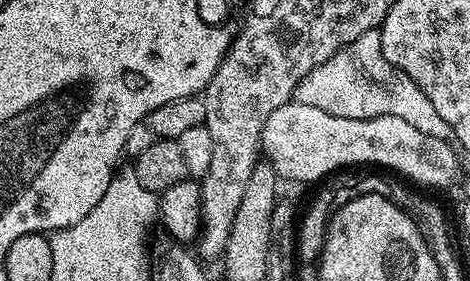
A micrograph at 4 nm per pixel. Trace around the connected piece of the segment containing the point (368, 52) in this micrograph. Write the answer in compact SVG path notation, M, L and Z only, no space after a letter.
M377 30L356 37L356 41L352 41L335 55L328 57L322 65L316 65L316 69L312 69L300 81L294 91L294 99L304 105L313 105L316 109L324 109L324 113L332 113L336 117L349 119L371 119L381 115L400 117L400 121L416 125L420 133L428 133L437 139L451 138L450 127L440 117L440 113L436 113L432 103L424 97L420 85L416 85L416 81L412 81L403 71L384 61Z

